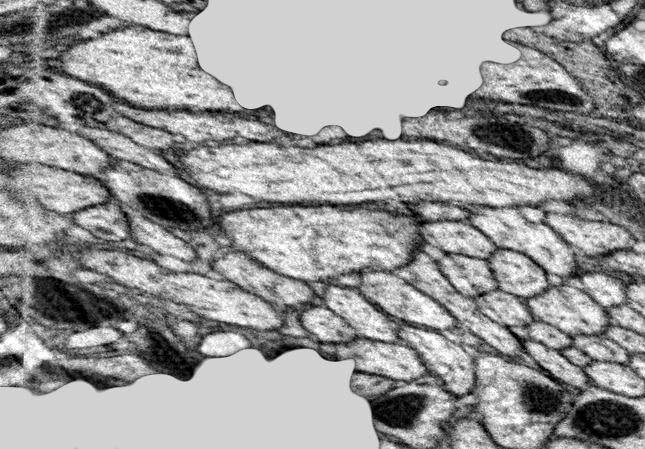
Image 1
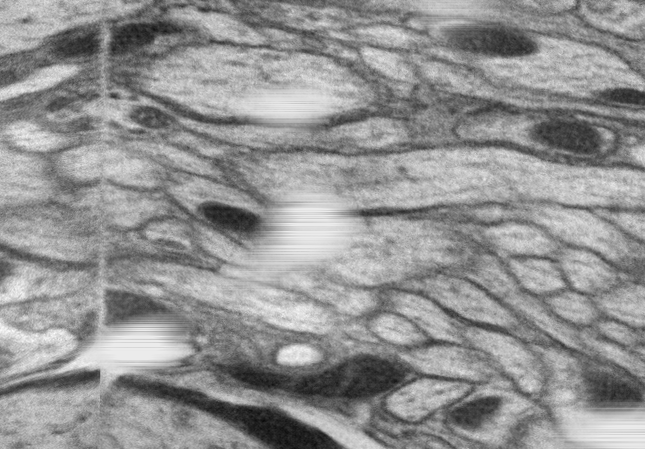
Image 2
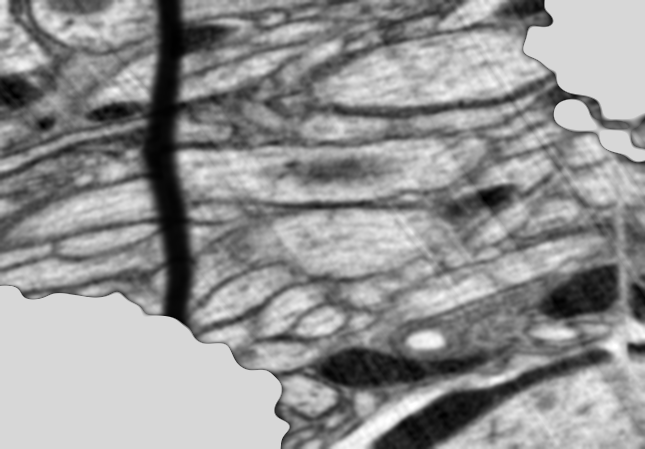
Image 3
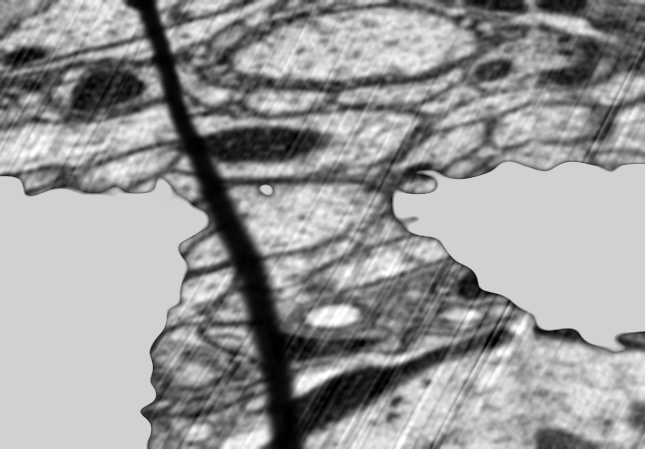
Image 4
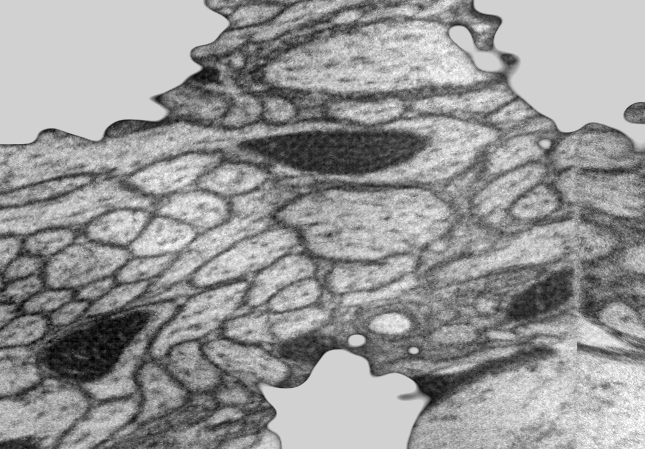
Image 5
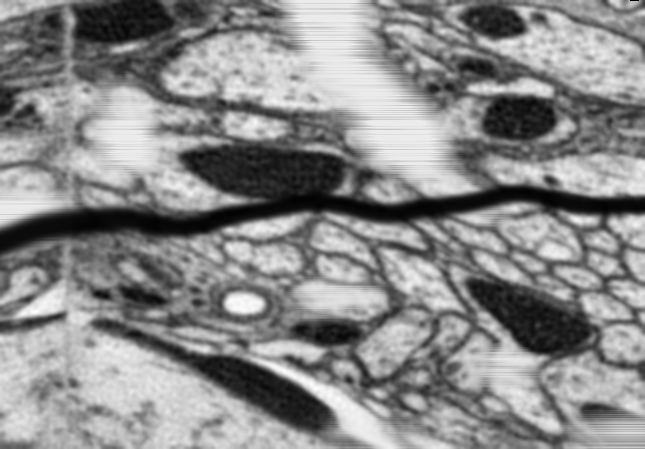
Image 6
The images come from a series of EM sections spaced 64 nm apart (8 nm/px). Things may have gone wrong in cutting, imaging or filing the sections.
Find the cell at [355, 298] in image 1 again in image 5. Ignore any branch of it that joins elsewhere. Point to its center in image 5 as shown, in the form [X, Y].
[292, 268]

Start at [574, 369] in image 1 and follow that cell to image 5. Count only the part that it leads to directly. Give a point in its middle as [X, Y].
[114, 300]

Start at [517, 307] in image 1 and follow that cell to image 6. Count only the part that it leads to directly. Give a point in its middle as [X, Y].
[486, 239]

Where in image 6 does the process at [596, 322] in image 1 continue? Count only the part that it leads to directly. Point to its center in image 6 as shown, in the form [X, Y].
[543, 235]

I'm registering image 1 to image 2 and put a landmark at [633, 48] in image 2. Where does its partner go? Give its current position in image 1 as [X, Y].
[568, 50]

